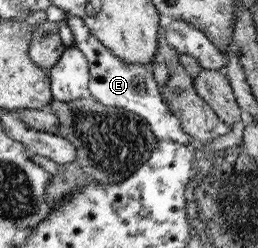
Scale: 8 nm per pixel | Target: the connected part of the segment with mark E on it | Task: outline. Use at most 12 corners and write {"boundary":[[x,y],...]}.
{"boundary":[[83,19],[69,28],[90,69],[88,94],[191,147],[153,71],[128,64]]}

